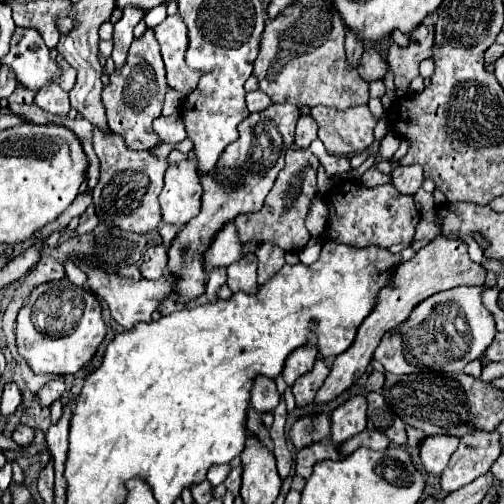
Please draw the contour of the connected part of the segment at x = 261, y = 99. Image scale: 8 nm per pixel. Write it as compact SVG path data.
M255 90L255 92L247 94L247 108L249 108L249 112L265 110L269 104L271 104L271 98L267 98L267 94L263 94L261 90Z

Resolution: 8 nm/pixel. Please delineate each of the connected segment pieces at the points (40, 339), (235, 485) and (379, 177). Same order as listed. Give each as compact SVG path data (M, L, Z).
M57 280L37 286L17 316L17 350L35 374L75 374L95 356L105 338L99 300L83 288Z
M237 466L237 468L231 470L231 474L229 474L227 480L225 480L225 486L227 486L227 490L233 492L233 496L239 496L239 488L241 488L241 472L243 472L243 468Z
M375 166L373 168L369 168L363 176L361 176L361 182L363 184L367 184L369 188L371 186L379 186L379 184L387 184L387 182L391 182L391 178L387 176L387 174L383 174L383 172L379 172Z

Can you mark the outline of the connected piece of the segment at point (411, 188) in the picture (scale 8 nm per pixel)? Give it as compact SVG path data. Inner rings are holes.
M419 164L395 166L395 170L391 172L391 178L393 178L393 186L401 194L415 194L425 180L423 178L423 168Z

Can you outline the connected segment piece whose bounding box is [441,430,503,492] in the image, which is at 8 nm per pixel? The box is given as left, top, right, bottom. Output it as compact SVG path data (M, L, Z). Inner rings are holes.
M473 430L471 434L465 434L449 460L449 466L441 474L441 488L445 492L455 492L471 480L487 474L501 450L499 430Z

